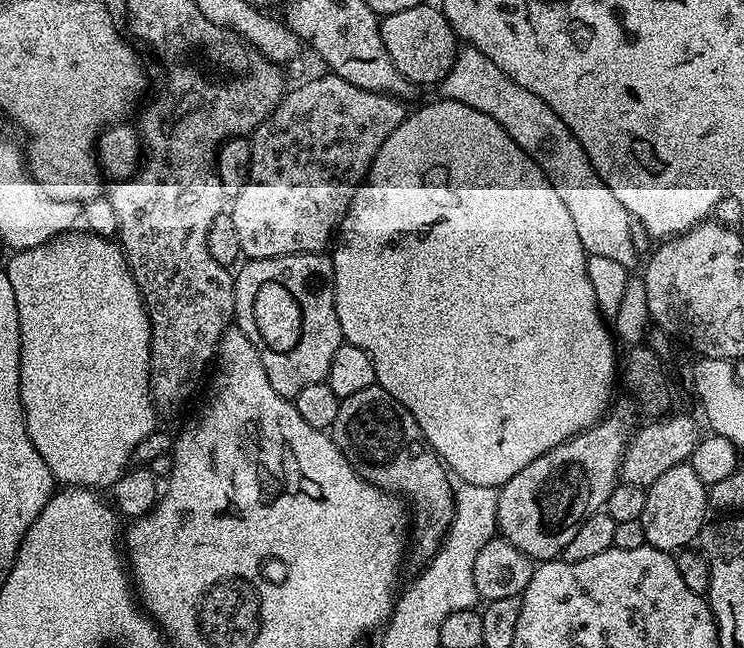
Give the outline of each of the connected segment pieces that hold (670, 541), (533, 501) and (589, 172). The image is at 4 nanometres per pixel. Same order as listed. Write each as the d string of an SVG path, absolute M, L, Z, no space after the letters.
M691 463L670 466L670 470L666 470L666 474L646 490L646 506L638 521L639 527L644 527L643 543L673 554L689 547L703 532L709 519L708 493L709 489L702 478L694 474Z
M605 415L599 424L571 436L566 442L554 446L554 450L546 450L542 458L534 458L530 466L518 470L510 482L499 489L498 500L498 532L522 554L526 554L533 562L557 559L564 547L578 534L578 526L590 518L590 514L601 511L604 503L617 486L620 475L620 459L624 453L624 445L630 439L630 427L620 416Z
M471 46L457 51L446 78L438 85L438 91L445 100L462 102L466 106L474 106L474 110L482 110L482 114L494 118L494 122L498 122L498 126L502 126L502 130L518 142L520 149L544 171L550 186L558 190L574 222L574 230L578 230L578 238L589 256L610 258L624 268L635 269L636 240L632 237L632 215L622 202L618 202L618 198L614 198L610 186L598 178L590 158L586 158L586 150L582 150L566 122L562 122L562 118L558 118L558 114L554 114L554 110L546 106L538 94L530 94L526 86L518 86L518 82L494 66L482 50Z

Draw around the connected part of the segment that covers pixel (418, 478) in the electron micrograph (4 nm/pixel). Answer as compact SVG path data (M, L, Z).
M373 386L366 390L358 390L358 394L350 394L350 398L341 400L338 418L331 426L330 435L361 480L374 485L381 492L393 494L405 492L416 503L416 533L412 536L413 544L410 544L410 548L421 556L421 561L431 560L439 550L448 527L452 525L452 511L456 509L454 484L448 469L444 467L436 451L429 446L428 439L422 434L418 422L414 422L410 410L399 404L385 388Z

